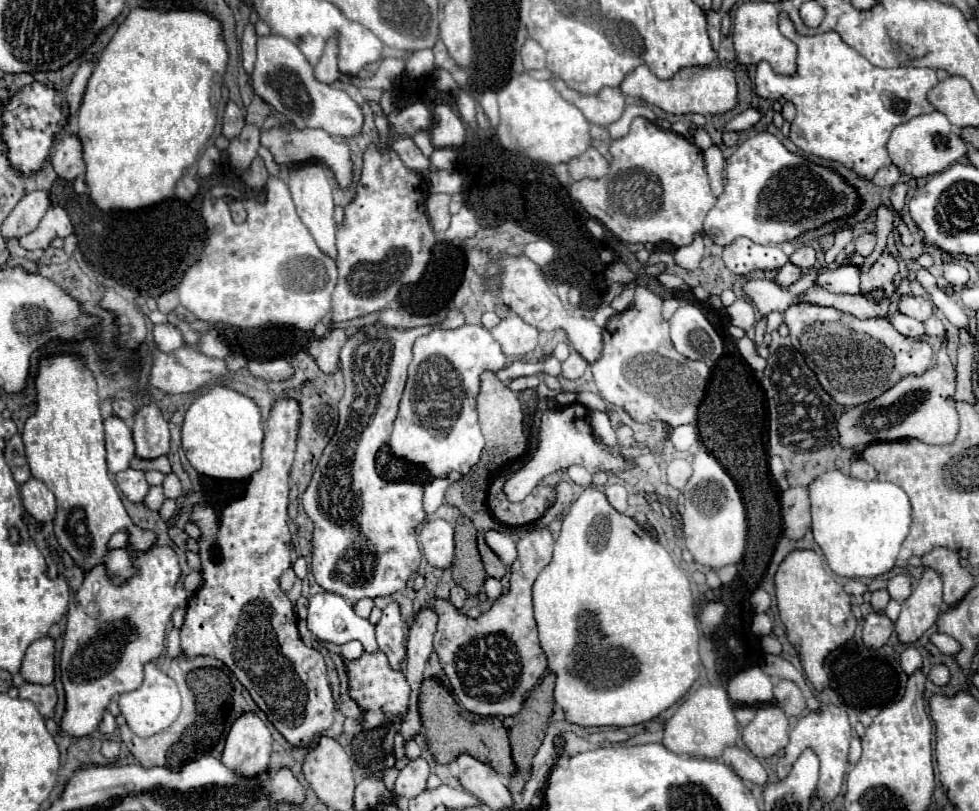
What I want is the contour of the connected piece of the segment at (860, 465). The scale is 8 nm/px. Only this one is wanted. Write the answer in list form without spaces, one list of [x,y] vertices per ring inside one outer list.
[[[855,459],[851,463],[851,477],[855,477],[855,479],[875,479],[877,471],[865,459]]]

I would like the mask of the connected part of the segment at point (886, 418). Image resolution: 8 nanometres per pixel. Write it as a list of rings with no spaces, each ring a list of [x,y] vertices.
[[[939,351],[933,369],[923,375],[909,375],[901,379],[891,391],[883,393],[879,399],[849,409],[839,419],[839,441],[843,447],[869,445],[873,441],[897,441],[915,437],[923,443],[943,445],[951,443],[959,431],[959,417],[955,411],[955,367],[945,351]]]

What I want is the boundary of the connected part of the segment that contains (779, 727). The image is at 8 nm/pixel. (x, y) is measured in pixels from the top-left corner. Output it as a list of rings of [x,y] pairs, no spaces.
[[[763,705],[755,711],[755,719],[747,727],[743,727],[743,741],[755,757],[767,759],[789,743],[787,729],[789,729],[789,721],[787,721],[787,715],[783,713],[783,709],[779,705]]]

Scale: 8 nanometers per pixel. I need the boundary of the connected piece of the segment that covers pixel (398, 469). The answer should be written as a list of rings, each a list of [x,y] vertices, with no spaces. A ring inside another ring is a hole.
[[[387,441],[385,445],[381,446],[376,455],[377,459],[375,459],[377,473],[379,473],[381,479],[385,479],[385,481],[403,481],[403,483],[419,483],[419,485],[427,485],[431,481],[431,475],[425,469],[417,467],[411,461],[393,457],[391,454],[393,453]]]

